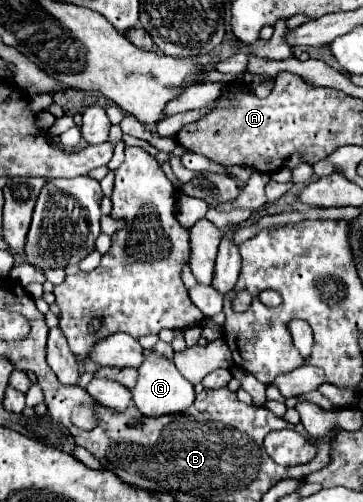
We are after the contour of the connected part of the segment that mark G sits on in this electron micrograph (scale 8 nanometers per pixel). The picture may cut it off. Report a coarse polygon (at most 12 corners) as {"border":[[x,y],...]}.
{"border":[[150,354],[132,400],[144,416],[186,410],[194,386],[174,362]]}

